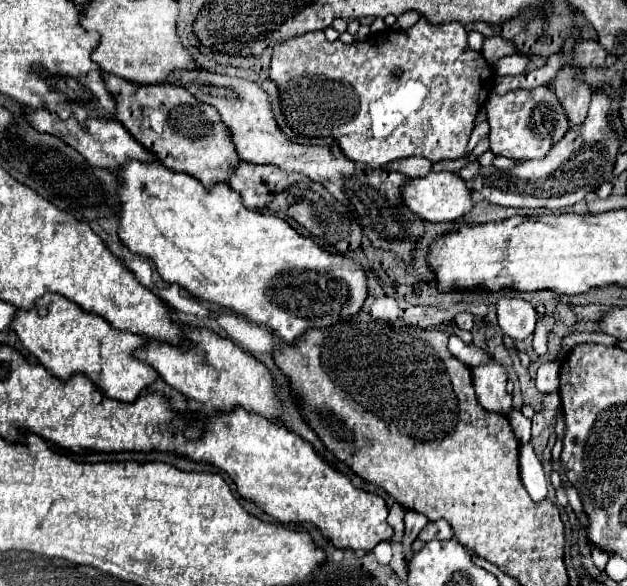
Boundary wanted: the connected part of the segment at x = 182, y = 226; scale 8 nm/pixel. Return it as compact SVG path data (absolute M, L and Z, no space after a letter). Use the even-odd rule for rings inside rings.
M127 162L127 166L123 168L123 172L119 174L119 184L121 184L121 190L119 190L119 198L121 198L121 226L119 226L119 238L121 242L131 250L131 252L137 252L145 258L151 258L153 264L157 266L159 274L163 280L167 282L177 282L181 288L185 288L189 294L205 300L205 302L215 302L227 310L231 310L233 314L237 316L243 316L247 318L249 322L255 322L255 324L261 324L269 330L273 330L283 342L287 344L293 344L297 342L303 334L307 334L311 328L327 328L331 324L337 324L339 318L349 318L349 316L355 316L357 312L361 312L365 300L367 300L367 274L365 274L365 268L347 258L347 256L341 256L341 254L331 254L323 248L319 248L309 236L303 236L299 234L293 226L289 226L287 220L283 218L277 218L277 216L265 216L265 214L259 214L255 210L249 210L241 204L241 196L231 190L227 184L219 184L219 186L213 186L211 190L205 190L205 186L189 176L189 174L183 174L183 172L173 172L169 168L165 168L163 164L141 164L141 162Z

